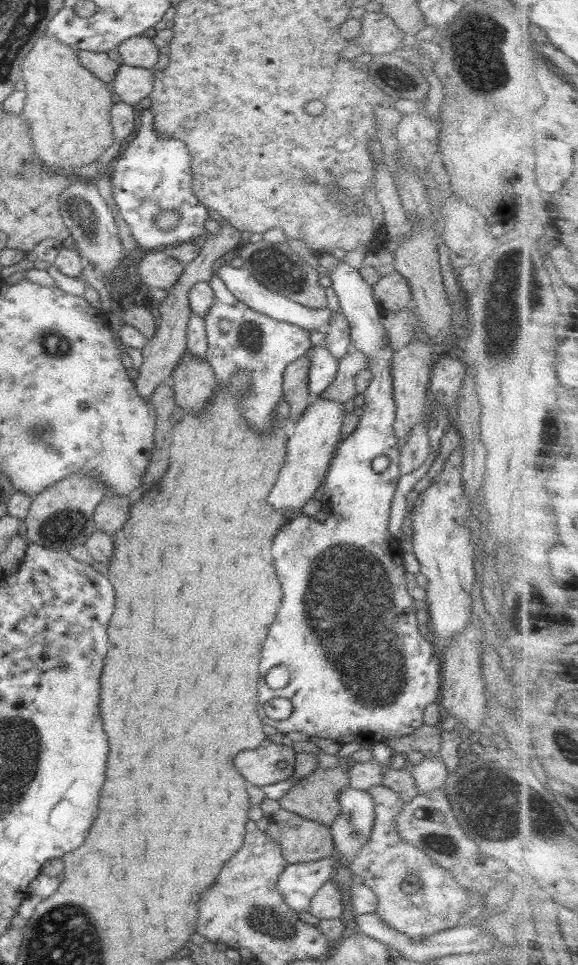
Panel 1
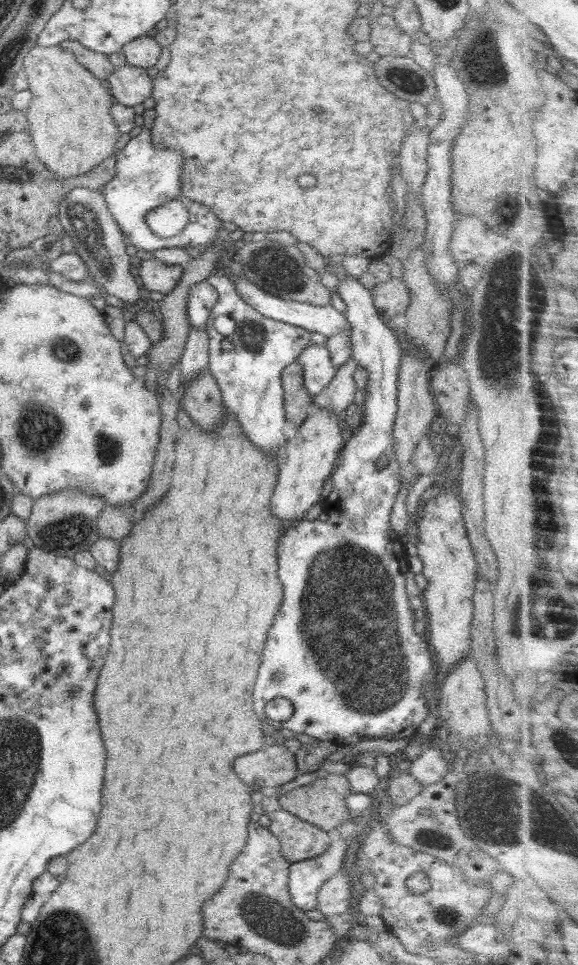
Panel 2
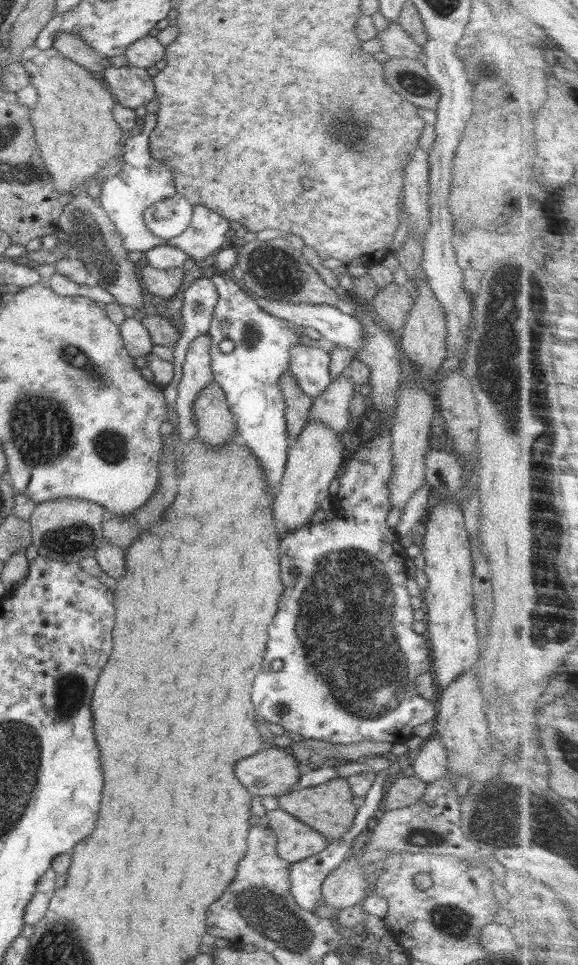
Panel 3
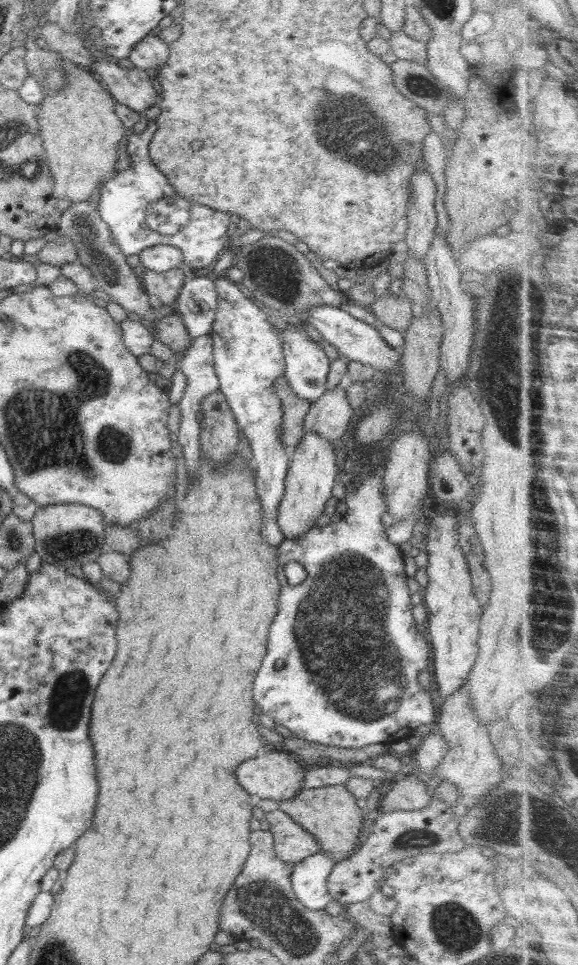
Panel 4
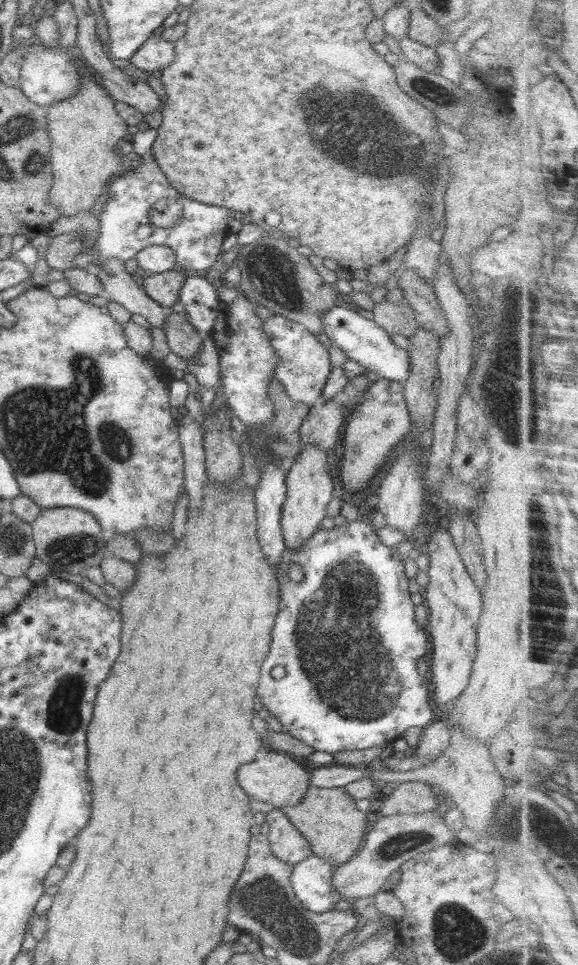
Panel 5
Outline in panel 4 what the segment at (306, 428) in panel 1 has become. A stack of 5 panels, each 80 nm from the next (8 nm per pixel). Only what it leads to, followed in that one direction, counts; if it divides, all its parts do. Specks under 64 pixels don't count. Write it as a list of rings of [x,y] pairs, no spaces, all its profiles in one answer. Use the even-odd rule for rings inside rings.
[[[317,432],[304,433],[302,440],[289,450],[289,455],[284,494],[275,519],[285,538],[293,539],[316,526],[316,518],[324,512],[326,502],[332,496],[332,487],[336,484],[340,463],[333,451],[333,443]]]

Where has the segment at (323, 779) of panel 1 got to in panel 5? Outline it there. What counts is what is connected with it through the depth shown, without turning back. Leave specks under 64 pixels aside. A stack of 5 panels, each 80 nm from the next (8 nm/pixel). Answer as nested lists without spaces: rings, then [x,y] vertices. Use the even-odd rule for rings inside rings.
[[[342,786],[338,788],[308,787],[304,798],[294,806],[283,806],[281,811],[288,817],[288,820],[296,827],[303,837],[310,843],[314,855],[323,858],[334,868],[344,864],[363,844],[364,834],[370,827],[372,817],[356,807],[356,800],[344,792]]]

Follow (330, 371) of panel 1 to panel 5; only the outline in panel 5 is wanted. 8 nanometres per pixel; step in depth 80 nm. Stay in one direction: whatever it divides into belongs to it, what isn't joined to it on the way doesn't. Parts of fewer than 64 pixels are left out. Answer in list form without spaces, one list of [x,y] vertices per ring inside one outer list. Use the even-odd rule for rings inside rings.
[[[273,313],[268,321],[263,321],[263,331],[277,354],[277,365],[273,378],[278,379],[285,388],[284,392],[294,402],[313,406],[319,402],[324,385],[333,366],[328,349],[309,330],[298,322]]]

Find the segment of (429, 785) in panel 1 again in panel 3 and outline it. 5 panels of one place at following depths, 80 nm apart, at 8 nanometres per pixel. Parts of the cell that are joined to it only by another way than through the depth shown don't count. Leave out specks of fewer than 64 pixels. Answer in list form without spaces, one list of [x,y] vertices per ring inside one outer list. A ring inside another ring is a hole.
[[[435,735],[425,740],[412,761],[414,776],[427,784],[449,776],[445,745]]]

